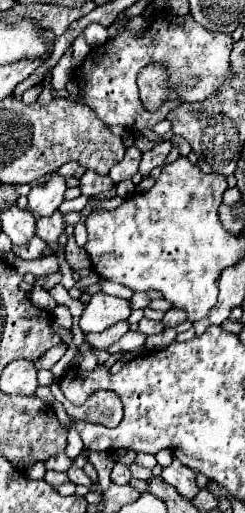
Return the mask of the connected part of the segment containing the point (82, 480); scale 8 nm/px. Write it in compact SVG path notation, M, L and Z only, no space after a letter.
M72 466L72 468L68 470L68 478L70 478L70 482L74 482L74 484L82 484L82 486L86 486L86 488L90 488L90 486L92 486L92 480L84 474L84 470L82 470L82 468Z

